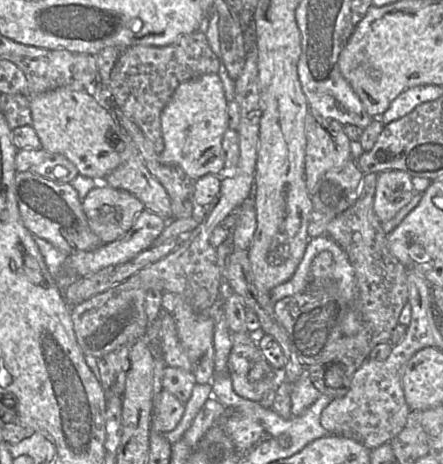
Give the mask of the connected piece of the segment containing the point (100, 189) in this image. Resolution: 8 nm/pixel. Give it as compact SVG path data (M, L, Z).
M99 182L82 200L82 209L91 231L109 244L132 228L145 206L132 194Z

